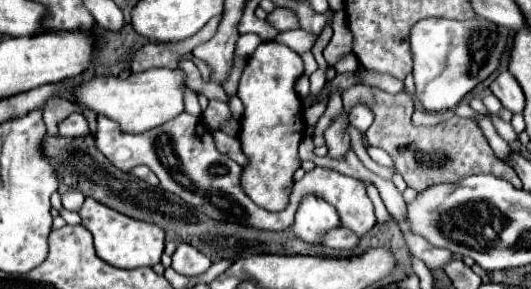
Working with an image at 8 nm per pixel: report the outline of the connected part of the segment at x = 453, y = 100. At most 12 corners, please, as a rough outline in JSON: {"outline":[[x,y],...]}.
{"outline":[[482,17],[410,31],[416,99],[454,109],[512,31]]}

